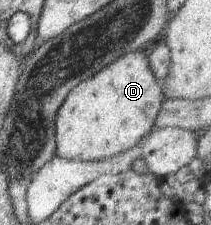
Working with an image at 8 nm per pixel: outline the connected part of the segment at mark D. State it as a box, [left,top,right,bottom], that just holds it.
[55,49,163,162]

